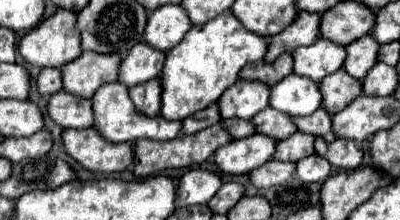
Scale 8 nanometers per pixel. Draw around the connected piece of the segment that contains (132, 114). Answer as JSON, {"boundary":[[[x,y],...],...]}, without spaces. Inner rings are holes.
{"boundary":[[[112,82],[112,84],[104,84],[100,86],[100,90],[96,90],[96,94],[92,96],[92,112],[94,112],[94,128],[96,132],[108,140],[108,142],[136,142],[140,138],[150,138],[150,140],[172,140],[178,136],[180,132],[180,122],[168,122],[160,116],[156,118],[148,118],[144,114],[138,114],[132,106],[132,100],[128,96],[128,88],[122,86],[120,82]]]}

